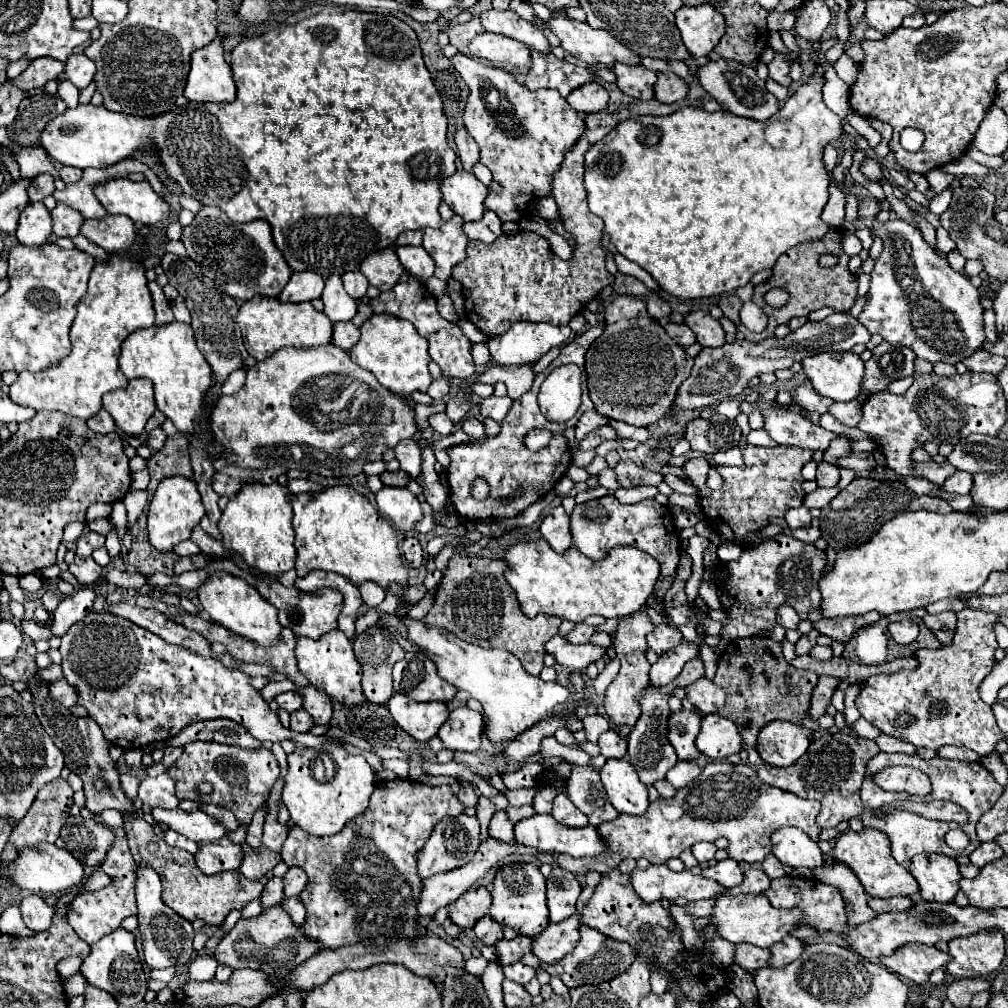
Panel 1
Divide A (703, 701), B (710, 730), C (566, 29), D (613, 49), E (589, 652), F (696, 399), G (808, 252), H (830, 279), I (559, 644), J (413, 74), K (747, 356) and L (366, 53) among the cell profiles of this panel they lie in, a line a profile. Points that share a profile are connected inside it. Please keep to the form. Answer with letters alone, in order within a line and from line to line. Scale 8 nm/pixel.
A
B
C D
E I
F K
G H
J L

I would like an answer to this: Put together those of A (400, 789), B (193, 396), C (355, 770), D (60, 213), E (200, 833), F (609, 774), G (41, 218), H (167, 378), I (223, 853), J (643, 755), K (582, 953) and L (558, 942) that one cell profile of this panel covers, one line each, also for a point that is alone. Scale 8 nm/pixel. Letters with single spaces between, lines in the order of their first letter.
A
B H
C
D
E
F
G
I
J
K
L

